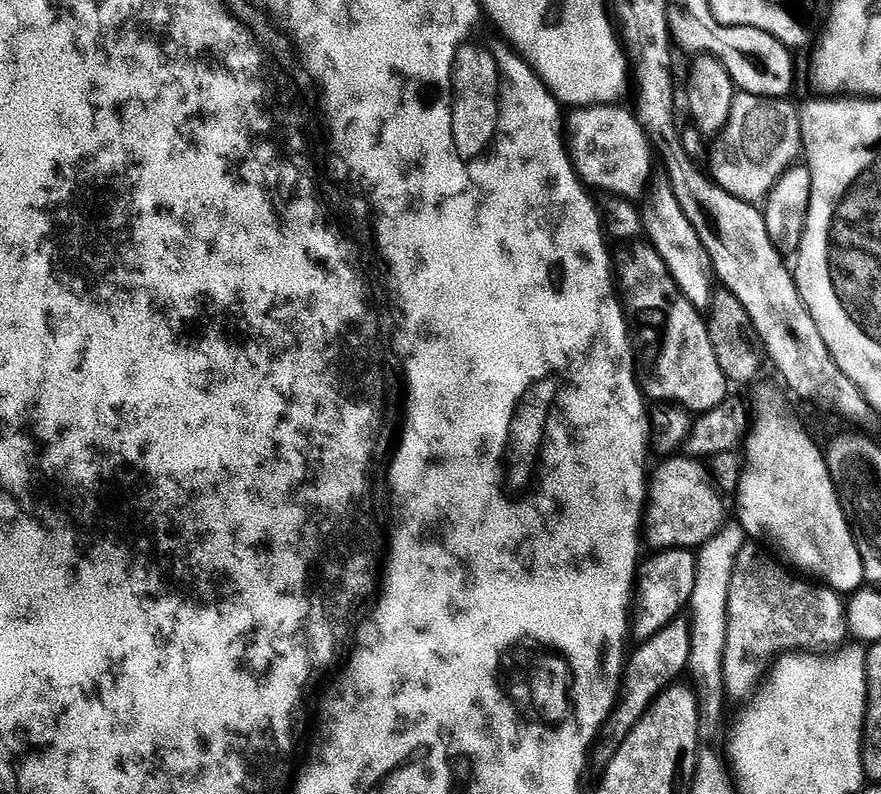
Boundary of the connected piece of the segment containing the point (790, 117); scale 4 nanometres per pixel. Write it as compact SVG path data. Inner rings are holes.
M740 92L732 100L728 121L722 138L727 183L737 198L759 205L805 151L800 109L795 103L792 105L790 101L780 100L776 96L756 97Z

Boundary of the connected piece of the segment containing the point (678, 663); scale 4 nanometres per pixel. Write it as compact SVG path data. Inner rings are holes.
M677 618L673 624L667 624L658 634L643 641L636 653L631 653L626 662L622 691L619 693L616 709L606 725L606 737L599 745L601 748L596 752L601 758L601 763L606 764L611 760L637 722L652 709L656 699L688 672L692 630L693 625L687 619L684 621L684 618ZM682 674L683 676L680 676Z

